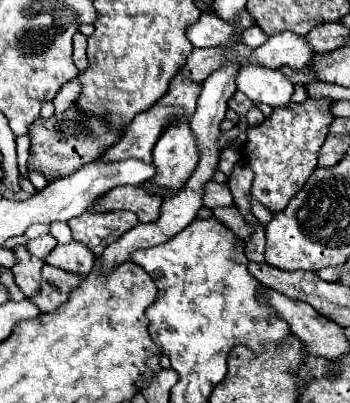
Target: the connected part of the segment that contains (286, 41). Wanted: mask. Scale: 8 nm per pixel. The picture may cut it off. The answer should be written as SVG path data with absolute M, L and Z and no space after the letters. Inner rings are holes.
M282 32L276 36L270 36L262 46L252 50L248 56L248 64L266 66L266 68L304 68L312 60L312 50L308 42L302 36L294 36L292 32Z

